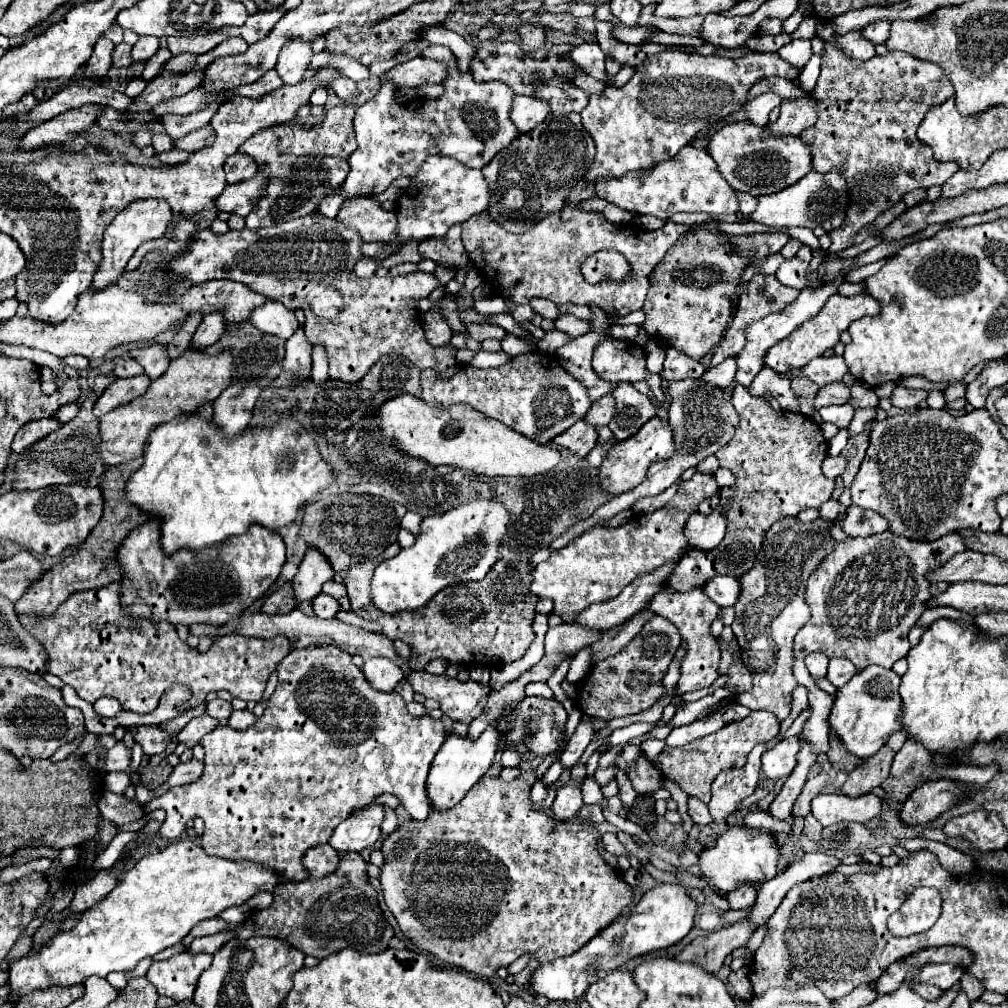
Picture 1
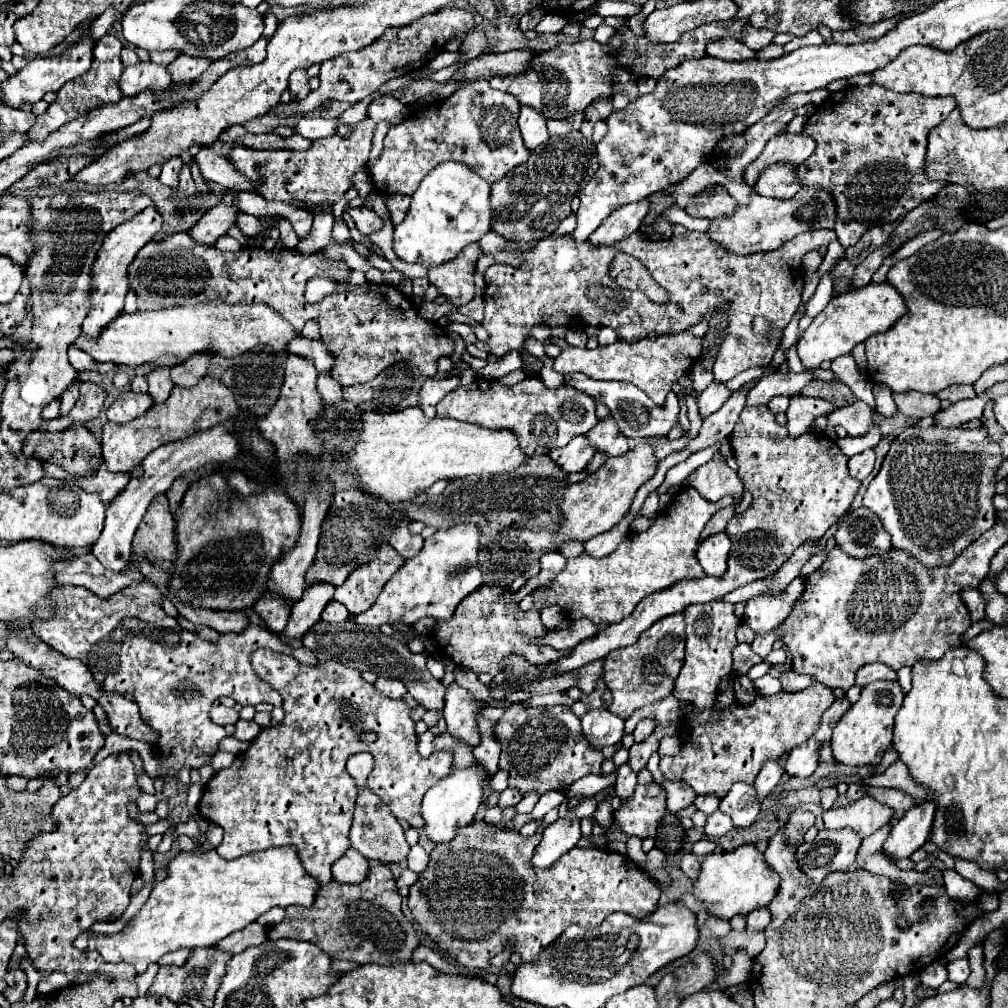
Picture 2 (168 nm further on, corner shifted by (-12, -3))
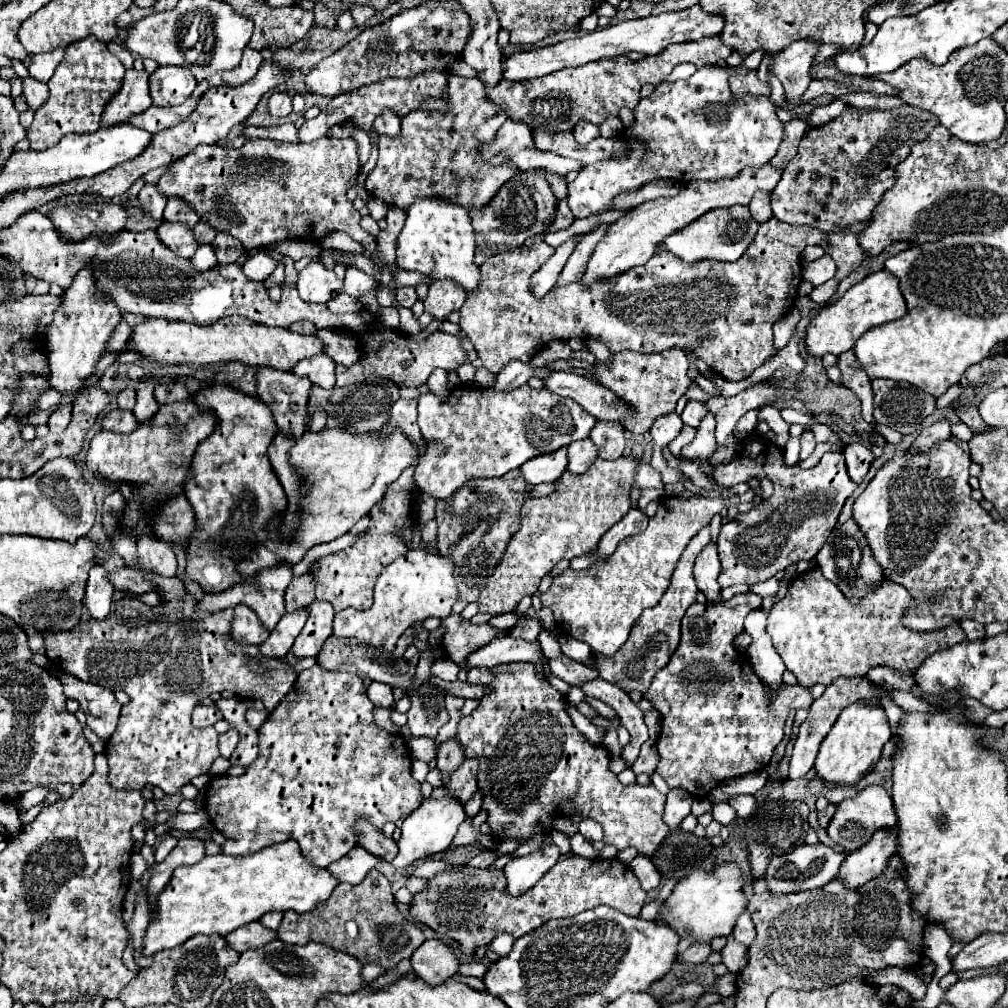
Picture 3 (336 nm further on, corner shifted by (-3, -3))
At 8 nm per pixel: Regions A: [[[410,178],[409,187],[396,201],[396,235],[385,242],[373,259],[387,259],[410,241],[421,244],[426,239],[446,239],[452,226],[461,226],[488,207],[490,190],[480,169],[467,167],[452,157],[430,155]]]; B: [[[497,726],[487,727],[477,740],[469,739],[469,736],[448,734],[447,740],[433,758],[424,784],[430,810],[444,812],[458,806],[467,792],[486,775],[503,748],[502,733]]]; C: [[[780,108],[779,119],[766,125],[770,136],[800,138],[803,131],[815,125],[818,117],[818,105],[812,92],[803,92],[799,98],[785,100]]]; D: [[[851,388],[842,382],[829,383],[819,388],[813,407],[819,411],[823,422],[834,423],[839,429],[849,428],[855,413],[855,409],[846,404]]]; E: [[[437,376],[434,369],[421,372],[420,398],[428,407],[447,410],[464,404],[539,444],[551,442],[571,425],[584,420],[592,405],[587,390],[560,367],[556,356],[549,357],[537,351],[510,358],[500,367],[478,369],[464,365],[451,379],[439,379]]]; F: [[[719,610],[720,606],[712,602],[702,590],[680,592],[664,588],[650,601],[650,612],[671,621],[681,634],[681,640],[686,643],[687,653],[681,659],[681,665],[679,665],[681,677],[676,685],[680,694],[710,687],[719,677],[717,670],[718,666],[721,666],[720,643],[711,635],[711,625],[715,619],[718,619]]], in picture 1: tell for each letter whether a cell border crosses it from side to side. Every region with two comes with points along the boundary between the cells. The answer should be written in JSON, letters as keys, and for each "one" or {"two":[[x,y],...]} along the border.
{"A":"one","B":"one","C":"one","D":{"two":[[845,404],[825,405],[817,409]]},"E":"one","F":"one"}

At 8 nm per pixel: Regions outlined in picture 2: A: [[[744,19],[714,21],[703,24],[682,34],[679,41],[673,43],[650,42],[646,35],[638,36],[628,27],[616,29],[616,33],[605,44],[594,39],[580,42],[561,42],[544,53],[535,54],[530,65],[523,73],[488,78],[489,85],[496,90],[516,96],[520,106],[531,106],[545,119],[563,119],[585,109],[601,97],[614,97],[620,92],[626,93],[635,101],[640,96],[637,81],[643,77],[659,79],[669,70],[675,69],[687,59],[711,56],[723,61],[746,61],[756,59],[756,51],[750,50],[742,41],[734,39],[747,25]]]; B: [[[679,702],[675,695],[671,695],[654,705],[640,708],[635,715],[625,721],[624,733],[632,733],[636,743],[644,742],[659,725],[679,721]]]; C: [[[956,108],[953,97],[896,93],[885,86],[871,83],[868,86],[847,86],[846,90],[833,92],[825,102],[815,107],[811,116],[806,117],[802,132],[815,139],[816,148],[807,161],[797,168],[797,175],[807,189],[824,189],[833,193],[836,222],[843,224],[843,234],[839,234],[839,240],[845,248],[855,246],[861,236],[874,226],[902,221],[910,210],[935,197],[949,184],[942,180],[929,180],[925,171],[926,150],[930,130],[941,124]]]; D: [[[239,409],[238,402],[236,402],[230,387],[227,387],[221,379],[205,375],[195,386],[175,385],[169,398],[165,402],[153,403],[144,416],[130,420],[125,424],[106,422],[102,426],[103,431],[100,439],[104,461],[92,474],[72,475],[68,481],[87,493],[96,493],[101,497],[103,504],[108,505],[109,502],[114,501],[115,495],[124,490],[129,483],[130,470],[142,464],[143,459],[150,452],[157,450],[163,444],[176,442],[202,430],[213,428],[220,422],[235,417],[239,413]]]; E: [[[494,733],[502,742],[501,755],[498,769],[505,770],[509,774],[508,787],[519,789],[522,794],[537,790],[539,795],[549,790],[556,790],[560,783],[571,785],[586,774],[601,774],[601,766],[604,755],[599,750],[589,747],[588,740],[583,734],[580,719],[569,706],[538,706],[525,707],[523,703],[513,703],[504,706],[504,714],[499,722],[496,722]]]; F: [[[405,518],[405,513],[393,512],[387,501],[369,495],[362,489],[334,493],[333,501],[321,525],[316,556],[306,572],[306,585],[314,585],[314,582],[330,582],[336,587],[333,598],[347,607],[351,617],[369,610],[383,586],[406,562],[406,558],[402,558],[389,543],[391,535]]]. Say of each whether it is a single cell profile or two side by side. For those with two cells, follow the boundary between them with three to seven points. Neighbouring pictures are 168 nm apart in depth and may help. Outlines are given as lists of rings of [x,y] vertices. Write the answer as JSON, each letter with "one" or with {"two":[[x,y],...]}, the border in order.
{"A":{"two":[[733,37],[719,37],[716,40],[709,40],[705,45],[706,54]]},"B":{"two":[[660,724],[653,717],[643,717],[634,726],[632,733]]},"C":"one","D":{"two":[[104,461],[110,471],[129,473]]},"E":"one","F":{"two":[[388,543],[384,542],[378,548],[374,557],[353,569],[336,587]]}}

